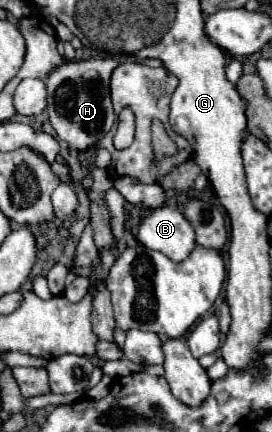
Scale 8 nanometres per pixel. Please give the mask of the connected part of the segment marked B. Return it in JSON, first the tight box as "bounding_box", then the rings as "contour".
{"bounding_box":[136,205,196,263],"contour":[[[168,205],[142,217],[136,237],[144,247],[160,251],[176,263],[184,261],[196,247],[196,233],[192,233],[192,225],[188,225],[188,219],[178,209]]]}

